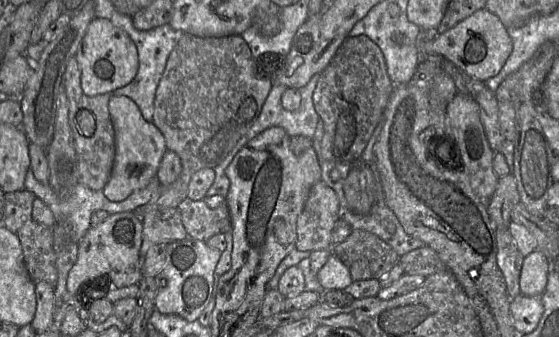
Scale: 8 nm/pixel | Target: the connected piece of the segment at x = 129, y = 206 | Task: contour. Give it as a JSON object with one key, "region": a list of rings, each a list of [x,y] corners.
{"region":[[[29,169],[25,177],[25,189],[33,192],[37,198],[43,200],[52,210],[54,217],[56,217],[57,219],[59,219],[59,217],[63,217],[63,215],[67,215],[69,217],[74,231],[74,240],[78,243],[90,229],[91,217],[95,211],[105,210],[109,214],[134,211],[138,207],[141,207],[148,203],[160,186],[161,184],[159,180],[154,177],[150,180],[145,188],[135,191],[126,199],[122,201],[111,201],[105,196],[103,190],[91,190],[88,187],[78,183],[72,190],[70,196],[66,200],[62,201],[56,196],[56,194],[48,184],[40,183],[35,178],[32,170]]]}

